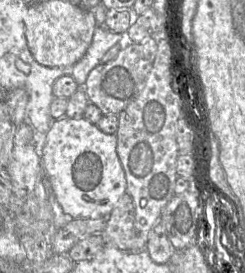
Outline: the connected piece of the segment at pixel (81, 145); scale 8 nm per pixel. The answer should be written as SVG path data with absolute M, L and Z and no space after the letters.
M64 116L52 122L42 149L43 166L57 202L72 219L108 217L120 197L126 193L126 177L116 148L116 134L104 133L96 124L84 118Z

